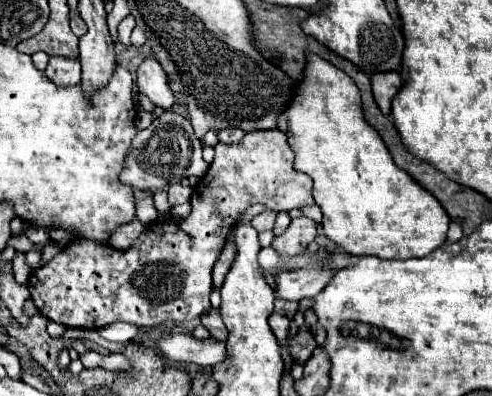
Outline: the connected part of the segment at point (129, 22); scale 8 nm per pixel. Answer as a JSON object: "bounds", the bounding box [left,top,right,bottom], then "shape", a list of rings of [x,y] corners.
{"bounds":[118,16,136,46],"shape":[[[126,16],[120,22],[120,26],[118,26],[118,43],[130,46],[130,37],[134,26],[136,26],[136,18],[134,16]]]}

